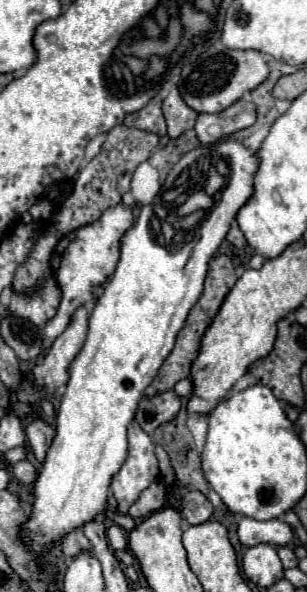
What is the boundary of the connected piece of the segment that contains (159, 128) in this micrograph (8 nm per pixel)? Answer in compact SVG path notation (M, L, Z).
M155 95L141 111L135 111L133 115L125 117L127 127L141 127L145 131L153 131L157 135L167 135L165 129L165 117L161 111L161 97Z

